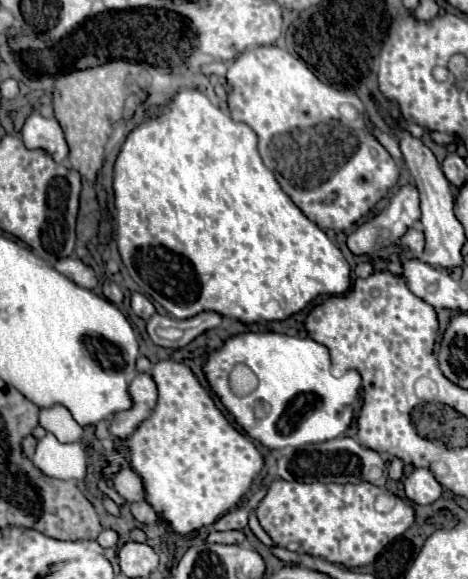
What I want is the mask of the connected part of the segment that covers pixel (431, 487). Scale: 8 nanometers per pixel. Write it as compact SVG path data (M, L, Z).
M414 469L406 477L404 491L414 505L430 505L442 495L442 485L434 479L428 469Z

